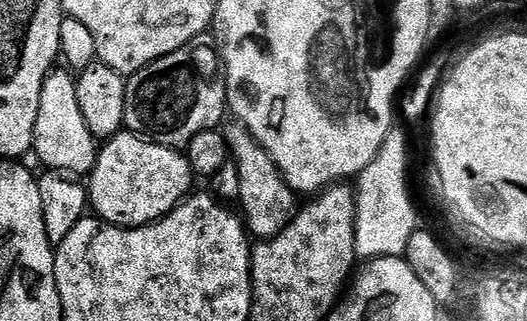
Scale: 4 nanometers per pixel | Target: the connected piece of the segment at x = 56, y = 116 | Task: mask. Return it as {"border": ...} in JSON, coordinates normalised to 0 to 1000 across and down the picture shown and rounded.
{"border":[[[102,215],[80,265],[72,315],[72,377],[65,377],[61,470],[76,508],[99,539],[120,539],[131,551],[173,548],[186,480],[186,436],[163,402],[156,340],[148,340],[148,290],[139,224]]]}

